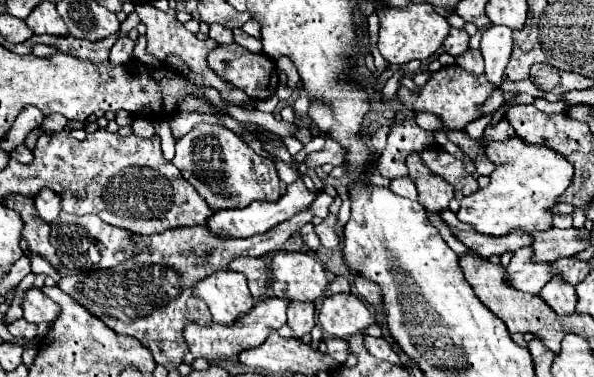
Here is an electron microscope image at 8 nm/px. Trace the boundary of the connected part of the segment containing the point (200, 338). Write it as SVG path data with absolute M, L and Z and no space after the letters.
M271 297L271 299L259 301L249 313L239 317L239 321L235 321L235 325L219 325L219 323L199 325L195 321L187 321L187 325L183 329L183 337L185 337L193 357L229 359L233 355L241 353L243 349L261 345L267 339L269 329L279 329L285 323L285 309L287 309L287 301L283 301L279 297Z

